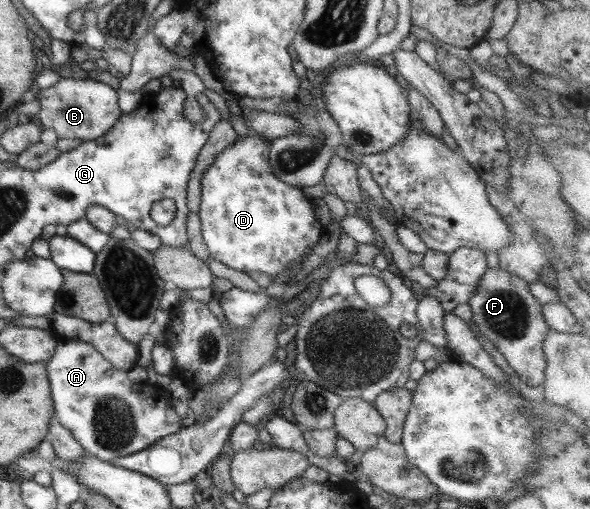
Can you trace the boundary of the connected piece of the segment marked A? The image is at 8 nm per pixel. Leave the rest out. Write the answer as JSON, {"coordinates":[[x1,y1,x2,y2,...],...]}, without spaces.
{"coordinates":[[58,341,46,370,55,416,60,425,74,435,87,454,104,462,110,463,115,458,144,450,168,434,176,433,182,427,182,420,175,412,167,390,148,382,134,384,128,379,126,371,118,370,116,366,107,362,90,344,81,341]]}

